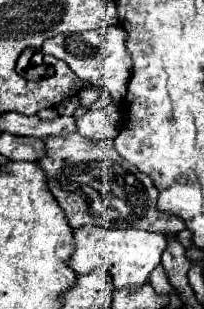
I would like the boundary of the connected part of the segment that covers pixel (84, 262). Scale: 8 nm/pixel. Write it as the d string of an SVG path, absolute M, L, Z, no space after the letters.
M80 226L74 230L74 252L68 258L68 266L76 274L92 272L94 268L104 268L114 278L114 288L132 288L144 286L148 282L148 274L160 264L160 256L166 248L166 236L148 230L124 228L124 230L104 230L100 226Z

